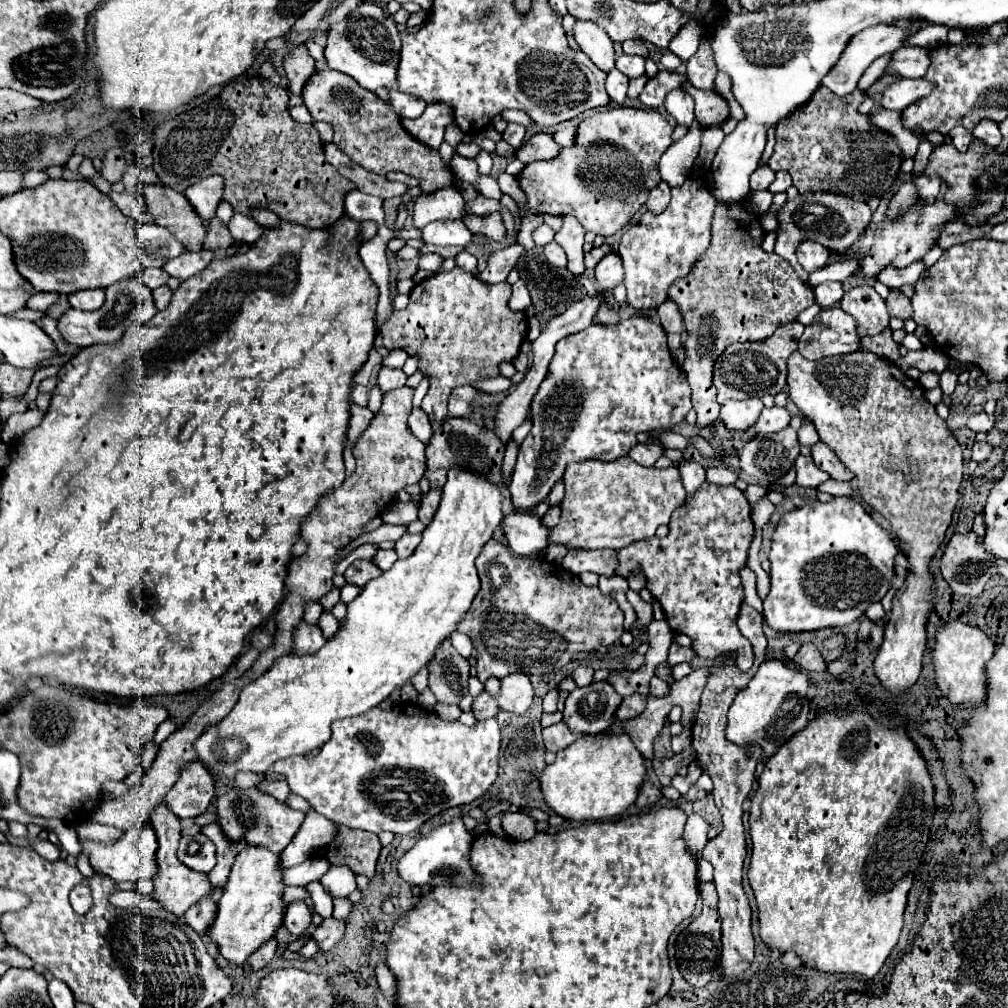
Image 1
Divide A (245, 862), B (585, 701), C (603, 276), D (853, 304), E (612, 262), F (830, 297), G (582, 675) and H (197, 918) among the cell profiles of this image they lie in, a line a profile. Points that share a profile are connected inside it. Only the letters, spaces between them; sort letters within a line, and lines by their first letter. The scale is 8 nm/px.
A
B
C E
D
F
G
H

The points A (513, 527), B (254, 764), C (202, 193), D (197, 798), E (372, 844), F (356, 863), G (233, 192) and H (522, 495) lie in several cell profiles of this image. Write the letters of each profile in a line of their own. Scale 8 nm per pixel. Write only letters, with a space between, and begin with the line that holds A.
A
B
C
D
E F
G
H

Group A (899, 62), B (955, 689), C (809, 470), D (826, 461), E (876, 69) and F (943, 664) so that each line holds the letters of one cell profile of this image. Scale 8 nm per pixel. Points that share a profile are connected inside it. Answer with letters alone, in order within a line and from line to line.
A
B F
C
D
E

